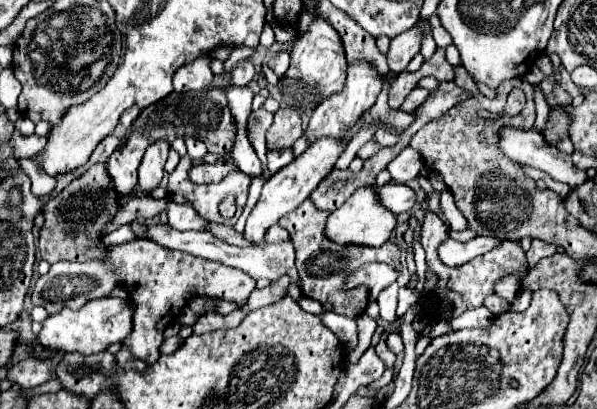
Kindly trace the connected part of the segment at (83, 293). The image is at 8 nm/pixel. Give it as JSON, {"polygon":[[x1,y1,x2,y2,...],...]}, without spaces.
{"polygon":[[134,239,110,247,104,261,54,263,46,275,38,277,32,291,32,303,42,305,50,315,62,311,64,307,80,309,86,301,106,297,114,289,114,283,120,283,128,289,134,307,132,333,126,337,126,345,134,357,144,359,148,365,158,361,160,345,164,341,162,333,166,325,172,323,178,313,182,313,188,299,194,295,210,295,232,301,238,309,242,309,256,287,256,281,236,267,194,257,184,251,164,249,148,239]]}

